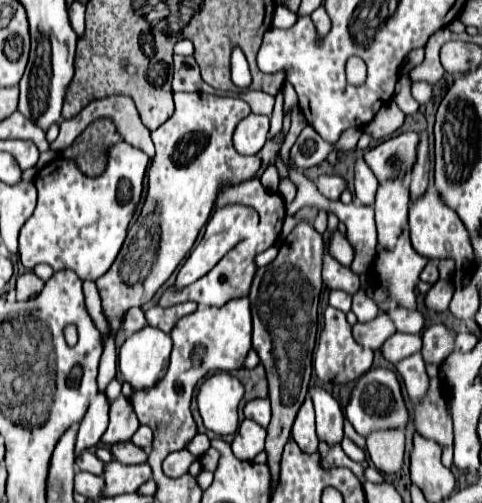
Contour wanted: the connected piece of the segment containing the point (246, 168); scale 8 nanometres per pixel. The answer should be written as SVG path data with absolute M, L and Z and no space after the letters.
M175 92L175 114L151 132L157 154L149 168L149 190L141 216L129 228L127 240L109 272L95 282L111 336L121 328L125 312L147 304L189 254L211 216L219 192L217 186L221 182L235 184L259 174L261 158L241 156L231 142L237 122L249 114L249 104L239 98Z

